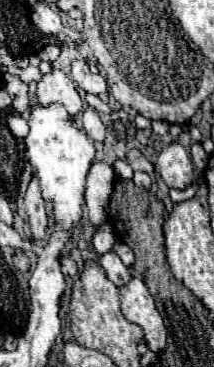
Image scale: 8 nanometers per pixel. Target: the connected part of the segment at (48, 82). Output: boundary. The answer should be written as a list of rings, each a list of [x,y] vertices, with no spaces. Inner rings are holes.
[[[53,67],[53,71],[43,75],[41,81],[37,83],[37,99],[43,105],[61,103],[61,105],[65,105],[69,115],[77,115],[83,107],[75,81],[57,67]]]

